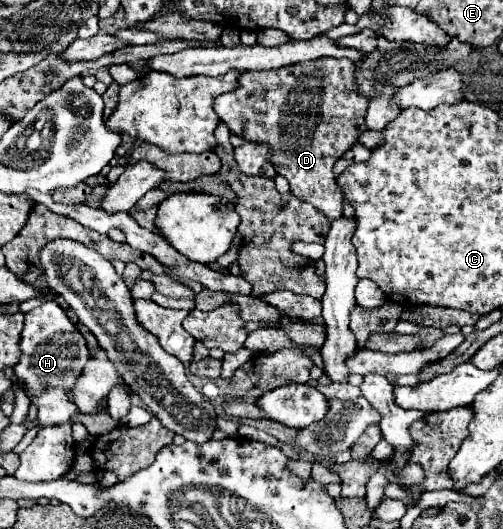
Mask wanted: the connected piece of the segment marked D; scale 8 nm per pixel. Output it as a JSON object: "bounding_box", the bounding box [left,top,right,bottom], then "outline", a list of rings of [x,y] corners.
{"bounding_box":[214,58,368,222],"outline":[[[316,58],[316,62],[300,62],[300,66],[282,66],[280,70],[250,70],[240,76],[236,90],[222,94],[214,102],[216,114],[228,124],[232,134],[240,134],[250,142],[268,142],[272,146],[272,162],[276,172],[290,182],[290,190],[304,202],[320,210],[328,222],[342,216],[344,198],[332,174],[334,162],[354,144],[366,130],[364,116],[368,98],[358,94],[354,84],[354,62],[348,58]]]}

